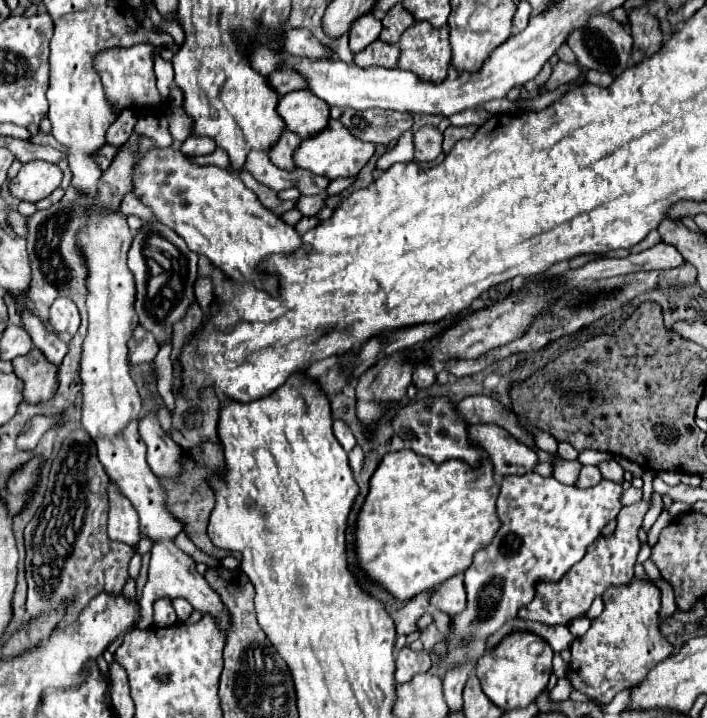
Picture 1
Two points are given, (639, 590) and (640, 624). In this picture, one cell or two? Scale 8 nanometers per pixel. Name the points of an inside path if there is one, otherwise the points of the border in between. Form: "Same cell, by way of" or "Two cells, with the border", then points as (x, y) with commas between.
Same cell, by way of (636, 608)

